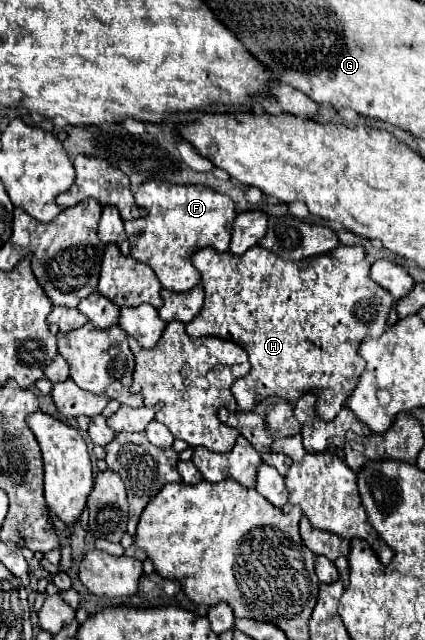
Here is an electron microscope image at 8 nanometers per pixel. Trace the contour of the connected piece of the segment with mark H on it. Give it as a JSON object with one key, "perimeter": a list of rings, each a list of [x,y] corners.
{"perimeter":[[[255,245],[243,255],[217,253],[211,247],[199,249],[193,257],[193,265],[201,273],[201,285],[205,287],[205,305],[193,321],[189,321],[187,335],[191,337],[223,337],[241,345],[251,363],[251,371],[233,383],[233,397],[241,411],[253,409],[253,403],[263,401],[269,395],[279,395],[287,401],[297,401],[303,393],[313,391],[319,395],[317,413],[331,421],[349,393],[355,389],[365,359],[359,355],[359,343],[369,337],[379,337],[387,327],[387,313],[391,309],[391,295],[383,291],[371,277],[371,263],[365,257],[361,245],[341,245],[331,253],[311,257],[307,261],[285,261]]]}

